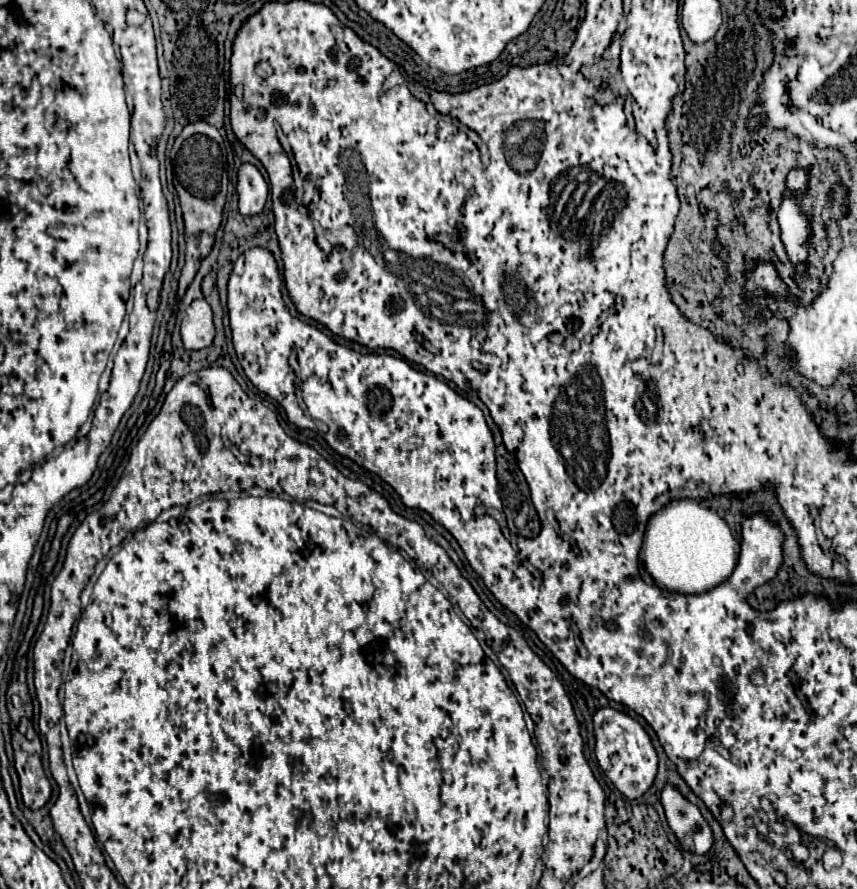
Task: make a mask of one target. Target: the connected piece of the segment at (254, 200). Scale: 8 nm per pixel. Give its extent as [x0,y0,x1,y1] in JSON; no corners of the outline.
[236,164,268,216]

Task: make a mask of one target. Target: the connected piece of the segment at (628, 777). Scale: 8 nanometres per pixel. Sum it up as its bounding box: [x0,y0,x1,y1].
[594,708,658,798]

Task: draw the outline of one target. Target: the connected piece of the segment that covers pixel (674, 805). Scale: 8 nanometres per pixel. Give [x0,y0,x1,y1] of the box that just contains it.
[662,786,712,854]

